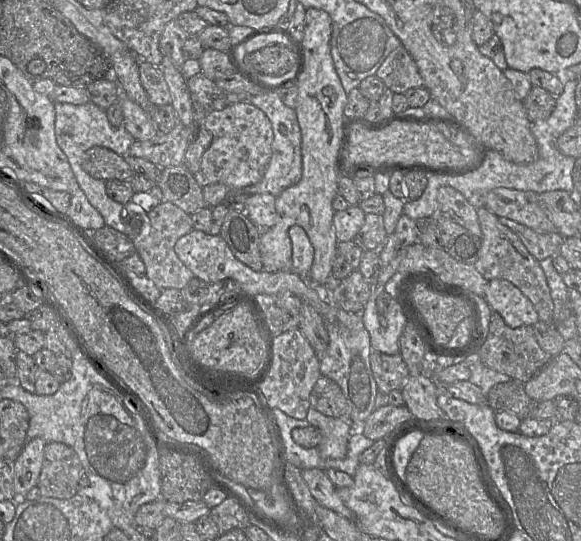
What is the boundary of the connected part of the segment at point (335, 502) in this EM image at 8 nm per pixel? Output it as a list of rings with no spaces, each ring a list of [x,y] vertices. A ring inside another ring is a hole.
[[[311,468],[302,470],[301,474],[311,495],[319,505],[331,509],[356,523],[354,513],[341,500],[337,493],[337,487],[332,483],[325,471],[319,468]]]

